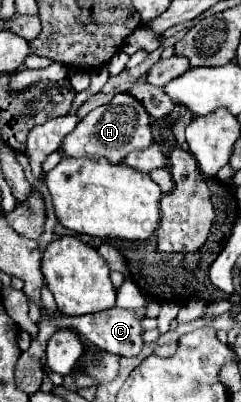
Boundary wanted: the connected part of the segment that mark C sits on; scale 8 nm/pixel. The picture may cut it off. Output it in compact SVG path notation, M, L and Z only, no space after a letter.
M113 307L107 311L101 311L99 315L79 315L79 317L63 317L59 315L59 321L63 323L63 327L71 327L75 331L79 331L79 335L87 341L91 341L93 345L97 345L99 349L119 355L119 357L137 357L141 353L143 347L143 327L141 327L141 319L145 319L147 309L121 309L121 307Z

